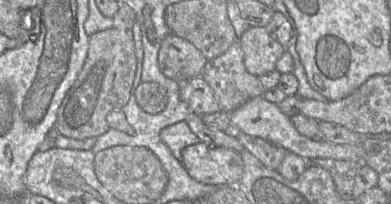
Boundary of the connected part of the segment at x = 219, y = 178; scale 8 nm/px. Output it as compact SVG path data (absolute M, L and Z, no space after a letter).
M205 142L185 147L181 162L193 179L216 186L237 185L244 172L238 152Z

